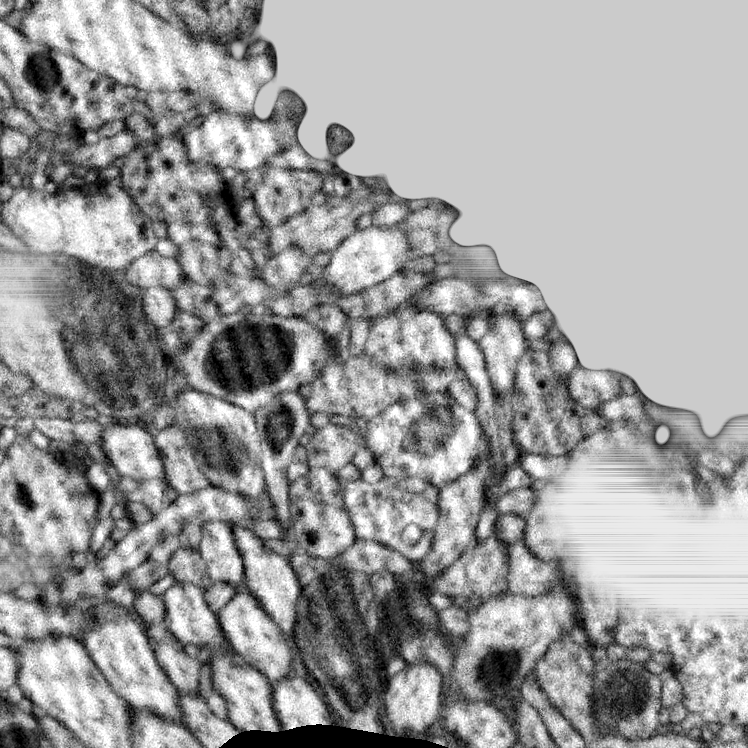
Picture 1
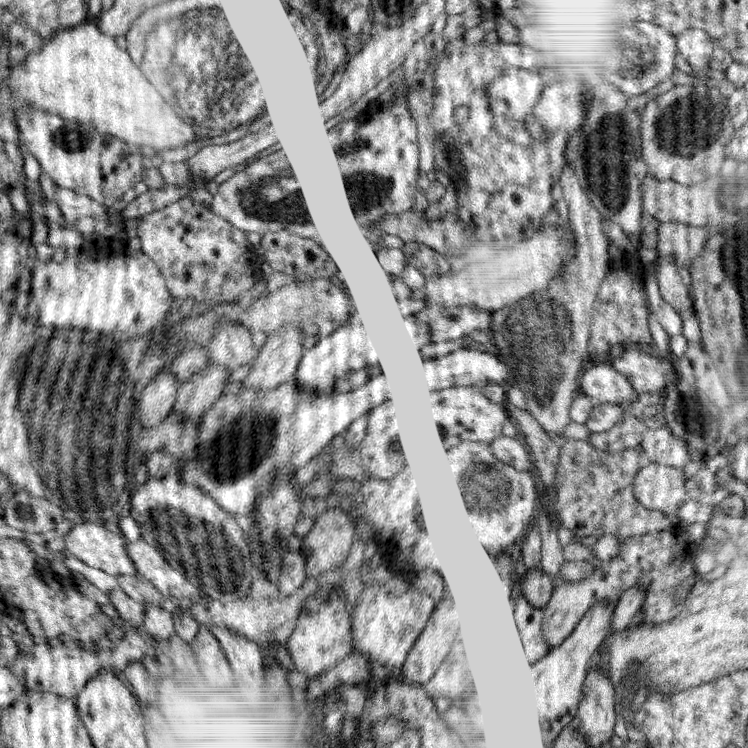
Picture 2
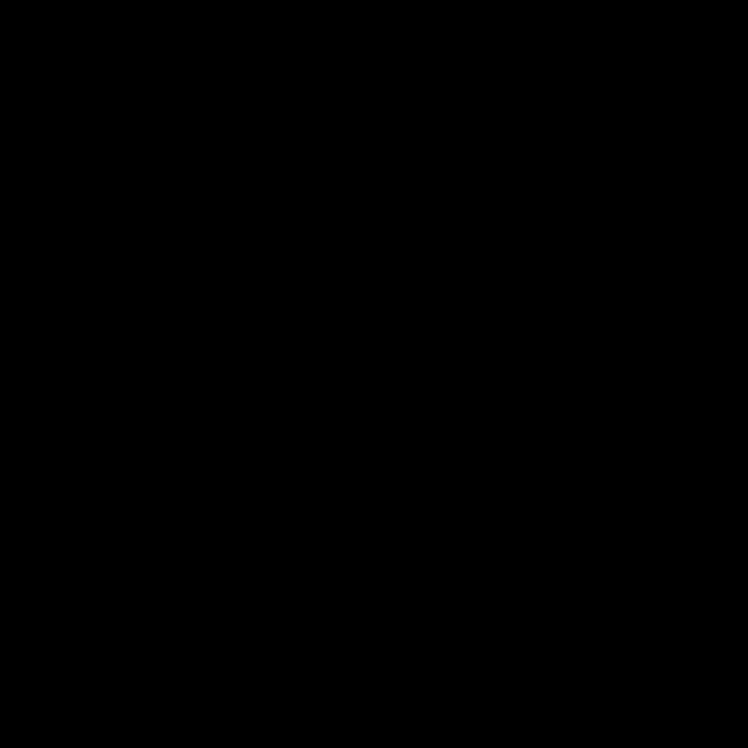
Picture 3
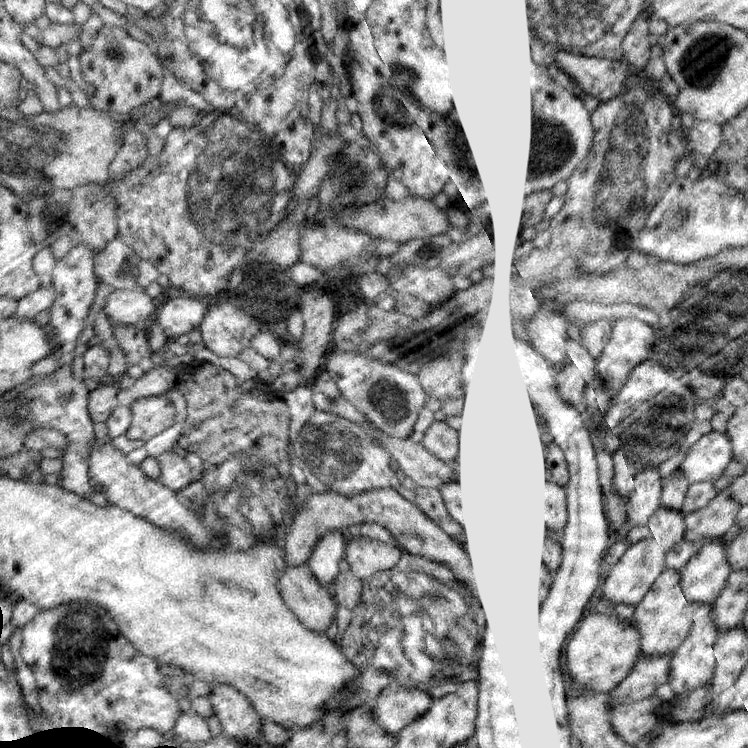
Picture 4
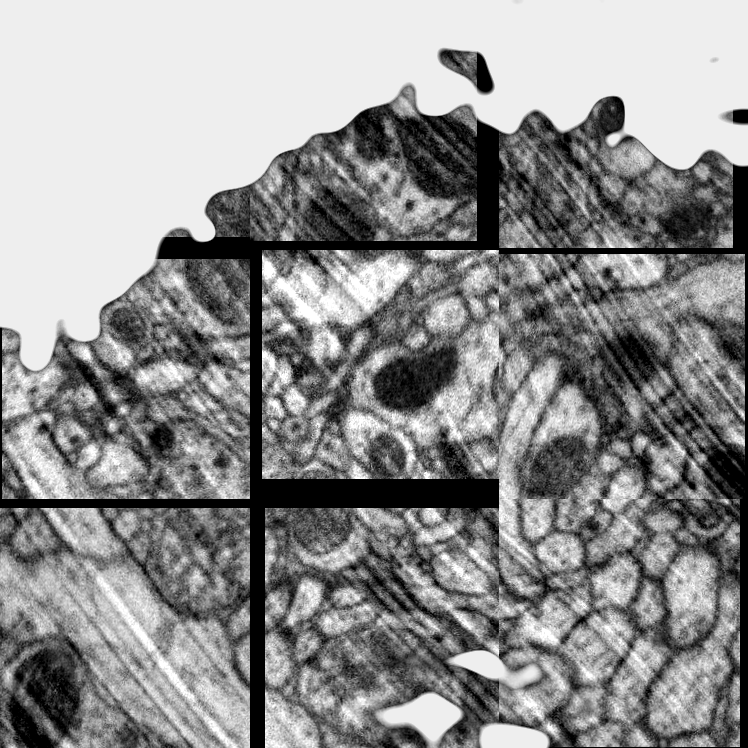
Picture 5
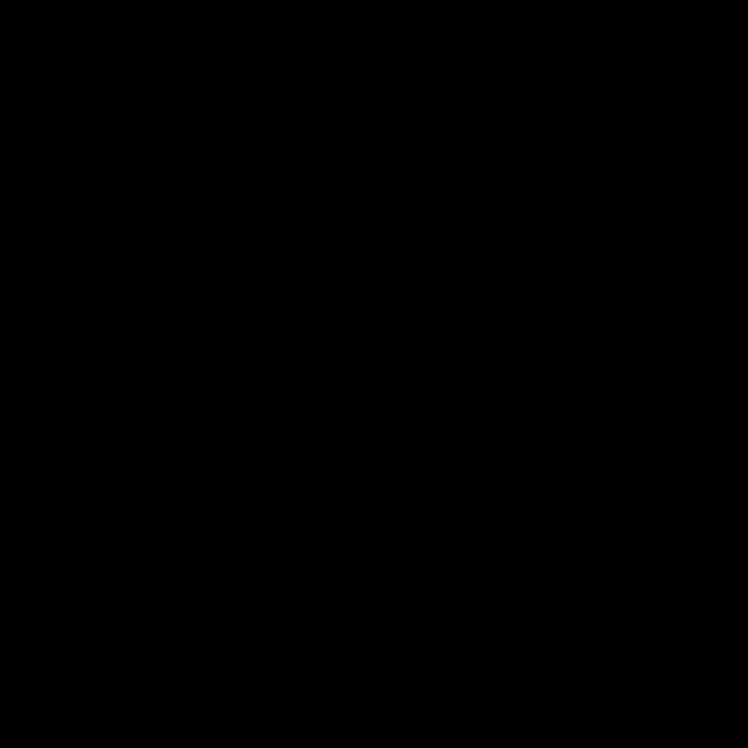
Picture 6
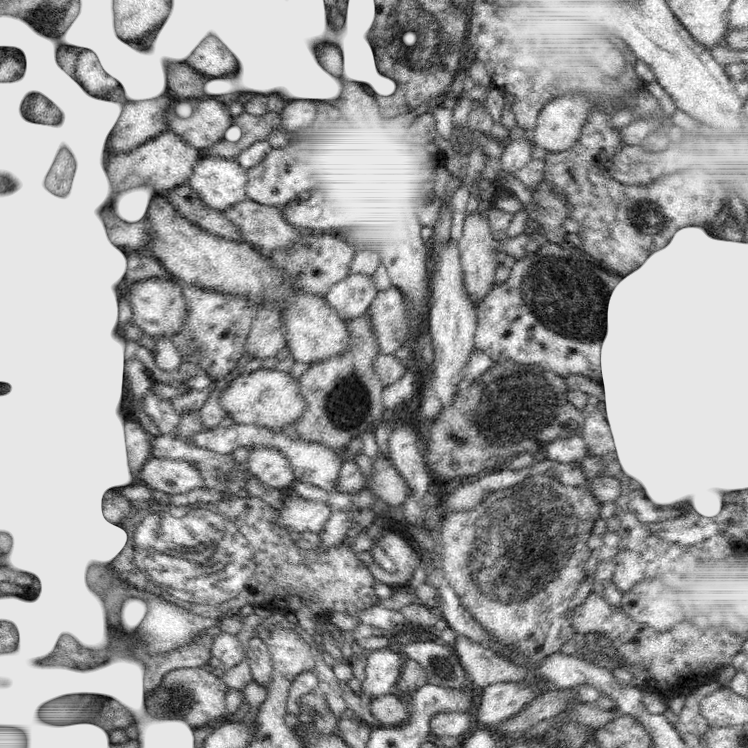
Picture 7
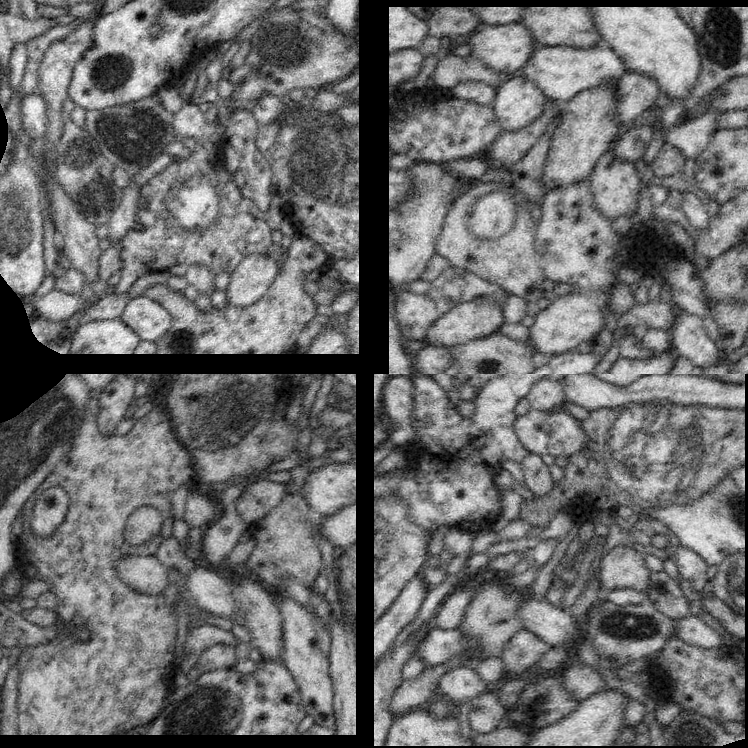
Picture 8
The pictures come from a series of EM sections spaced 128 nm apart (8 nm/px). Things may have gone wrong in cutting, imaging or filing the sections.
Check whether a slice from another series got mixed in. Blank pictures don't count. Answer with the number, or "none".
none

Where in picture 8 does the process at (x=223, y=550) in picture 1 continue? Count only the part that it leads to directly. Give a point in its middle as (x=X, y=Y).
(x=517, y=103)

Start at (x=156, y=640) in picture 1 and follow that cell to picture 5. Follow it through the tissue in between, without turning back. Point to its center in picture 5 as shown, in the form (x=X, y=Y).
(x=648, y=609)

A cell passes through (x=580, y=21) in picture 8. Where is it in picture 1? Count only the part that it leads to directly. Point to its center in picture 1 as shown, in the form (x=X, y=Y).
(x=249, y=697)

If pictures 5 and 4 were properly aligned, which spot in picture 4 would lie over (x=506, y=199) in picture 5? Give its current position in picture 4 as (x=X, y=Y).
(x=567, y=184)

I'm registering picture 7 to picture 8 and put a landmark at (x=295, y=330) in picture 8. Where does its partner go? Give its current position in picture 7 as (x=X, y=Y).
(x=625, y=675)

